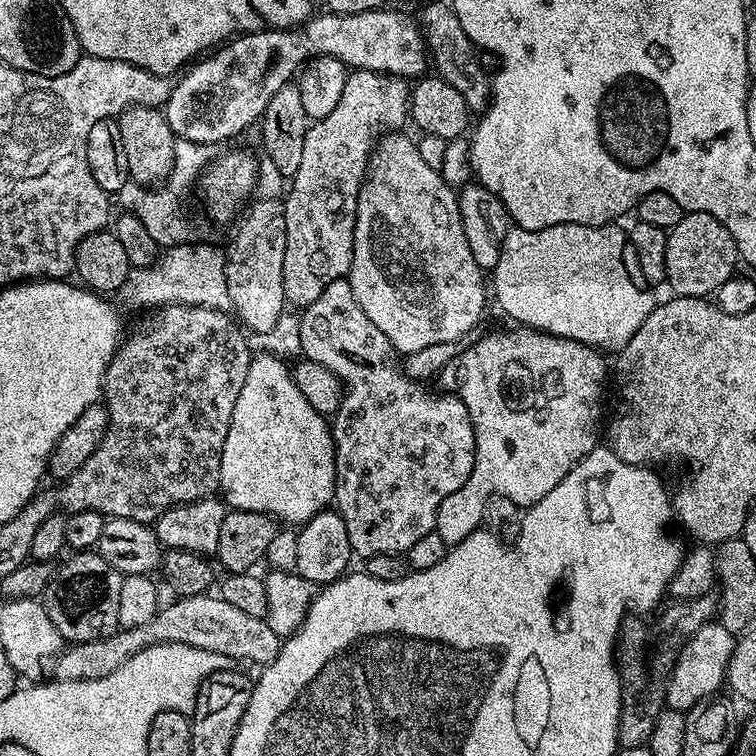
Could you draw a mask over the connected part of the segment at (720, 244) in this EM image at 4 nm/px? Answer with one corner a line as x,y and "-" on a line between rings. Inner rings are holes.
685,212
682,222
678,222
678,226
667,229
667,233
666,274
664,279
667,287
673,288
671,291
675,295
711,297
720,289
722,282
729,280
737,271
738,257
734,238
730,238
730,230
726,230
726,226
722,226
722,222
718,222
718,218
714,218
705,212

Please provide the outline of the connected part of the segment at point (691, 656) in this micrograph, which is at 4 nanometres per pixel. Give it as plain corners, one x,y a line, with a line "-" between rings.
719,622
702,626
702,630
694,633
685,642
684,649
682,649
679,658
676,659
676,664
672,667
664,695
665,705
686,714
698,702
715,697
719,693
716,691
720,687
722,689
725,687
728,663
736,648
736,641
737,637
734,633
726,630
726,626
722,626

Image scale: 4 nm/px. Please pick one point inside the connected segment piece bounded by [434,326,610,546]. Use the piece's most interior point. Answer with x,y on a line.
535,400

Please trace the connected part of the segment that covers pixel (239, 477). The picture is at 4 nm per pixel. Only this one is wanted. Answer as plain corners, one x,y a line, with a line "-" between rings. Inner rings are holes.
263,350
257,351
252,357
250,366
246,370
246,382
242,382
242,390
238,390
238,400
234,402
234,412
230,418
230,428
226,430
226,440
222,446
220,455
220,482
219,491
226,501
229,509
237,512
261,512
267,516
275,518
288,526
299,526
314,518
314,514
325,511
333,503
336,494
336,447
332,442
332,430
325,413
314,410
312,406
301,396
293,382
289,365
284,365
285,361
281,357
272,355
271,352

